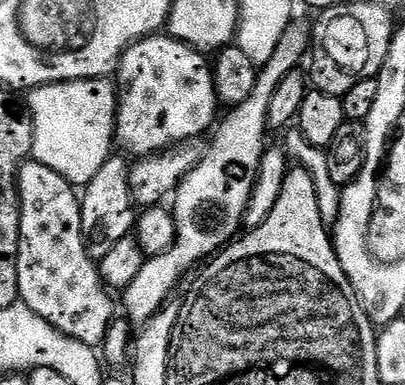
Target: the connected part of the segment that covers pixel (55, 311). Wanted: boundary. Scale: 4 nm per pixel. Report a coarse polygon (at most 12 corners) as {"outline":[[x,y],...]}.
{"outline":[[20,169],[20,301],[102,345],[115,304],[57,170]]}

